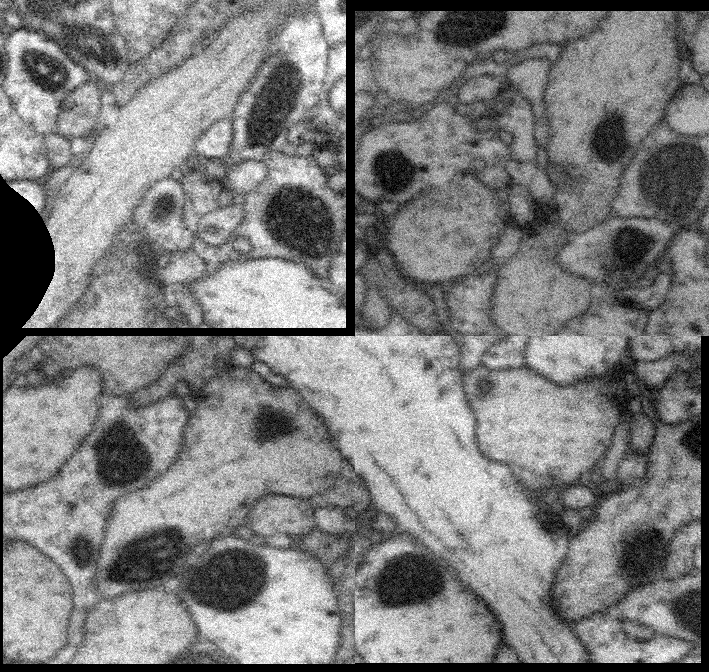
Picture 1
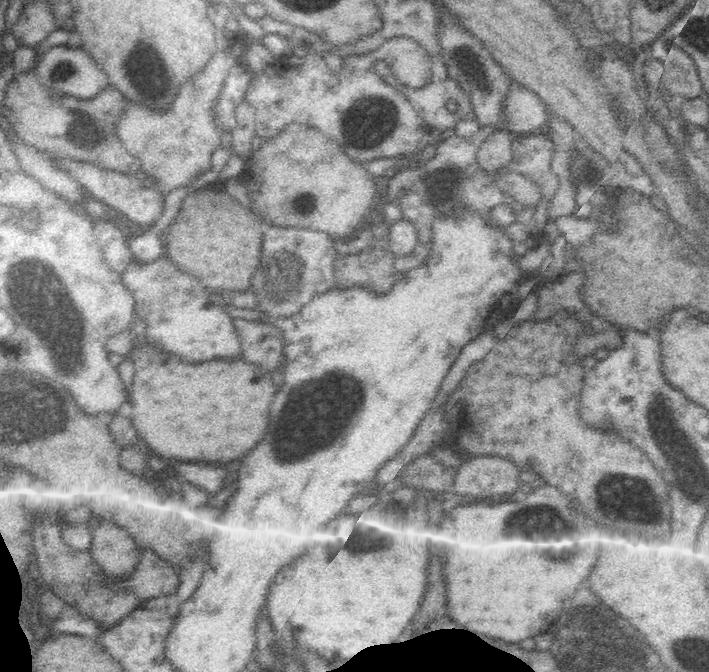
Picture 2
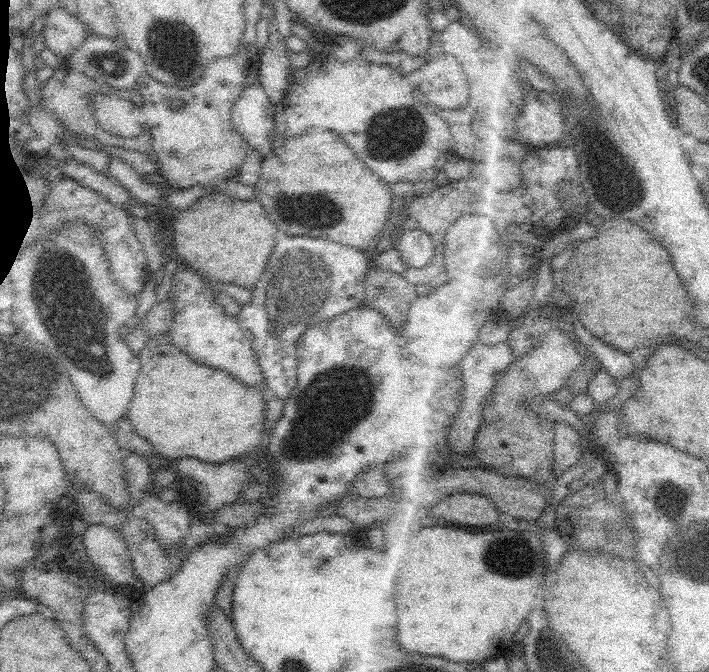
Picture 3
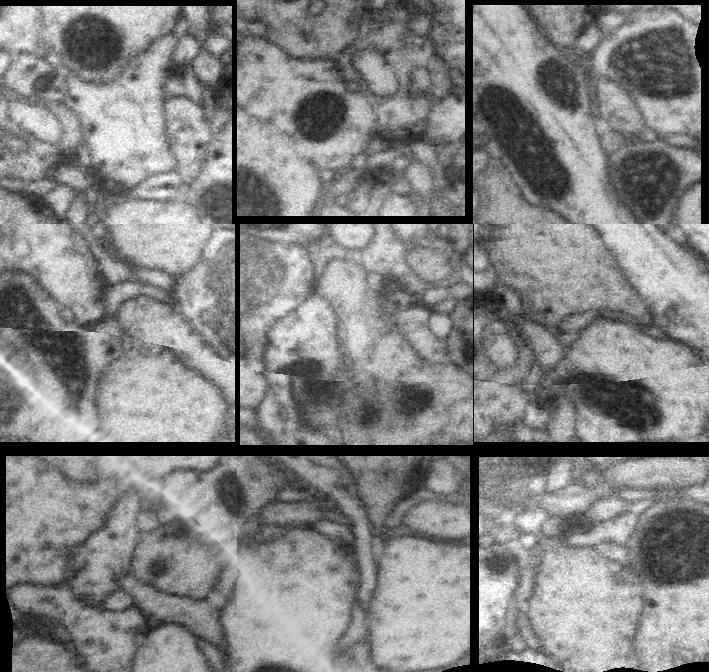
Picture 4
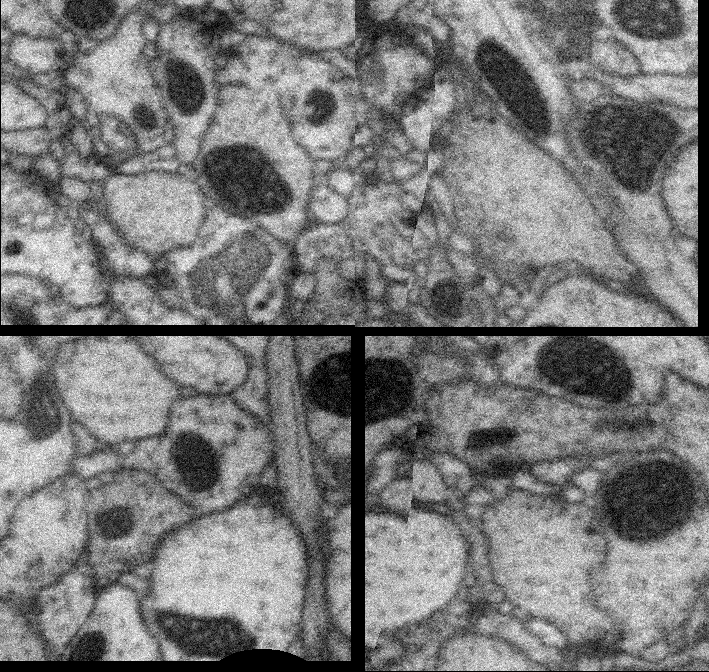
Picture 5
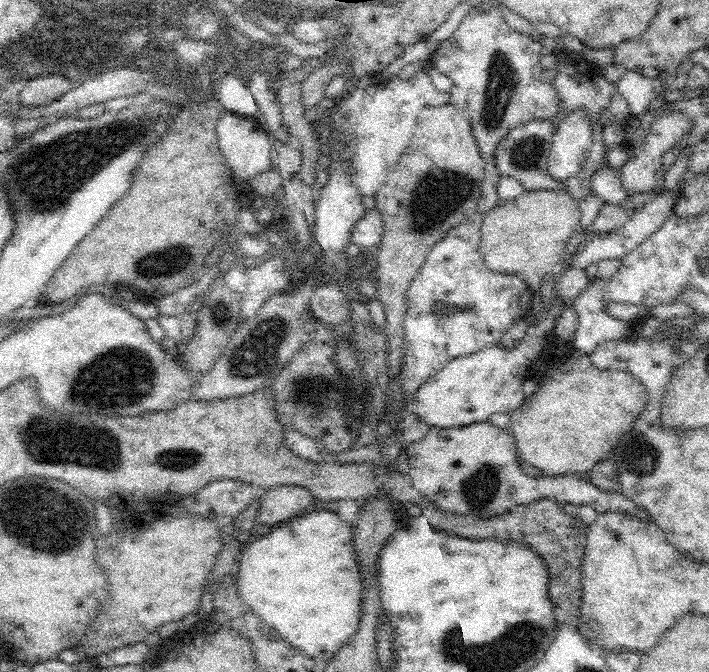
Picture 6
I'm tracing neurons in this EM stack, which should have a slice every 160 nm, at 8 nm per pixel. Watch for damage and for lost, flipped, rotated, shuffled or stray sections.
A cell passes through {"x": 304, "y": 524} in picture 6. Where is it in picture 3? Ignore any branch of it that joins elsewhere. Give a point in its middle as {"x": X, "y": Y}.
{"x": 463, "y": 594}

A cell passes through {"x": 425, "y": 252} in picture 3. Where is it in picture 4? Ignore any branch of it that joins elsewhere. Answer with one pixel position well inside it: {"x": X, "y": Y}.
{"x": 350, "y": 228}

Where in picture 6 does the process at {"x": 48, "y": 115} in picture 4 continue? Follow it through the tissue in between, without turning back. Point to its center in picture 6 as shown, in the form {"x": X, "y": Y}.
{"x": 645, "y": 173}

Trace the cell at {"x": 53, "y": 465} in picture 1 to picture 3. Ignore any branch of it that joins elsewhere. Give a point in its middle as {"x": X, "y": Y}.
{"x": 704, "y": 411}

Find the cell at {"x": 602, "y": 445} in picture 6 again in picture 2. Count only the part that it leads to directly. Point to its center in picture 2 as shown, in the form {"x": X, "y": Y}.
{"x": 216, "y": 411}

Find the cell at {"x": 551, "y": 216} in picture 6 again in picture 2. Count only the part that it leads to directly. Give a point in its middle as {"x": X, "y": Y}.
{"x": 217, "y": 240}

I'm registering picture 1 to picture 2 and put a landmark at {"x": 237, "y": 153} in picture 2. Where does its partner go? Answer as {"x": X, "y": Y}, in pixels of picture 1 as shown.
{"x": 526, "y": 196}

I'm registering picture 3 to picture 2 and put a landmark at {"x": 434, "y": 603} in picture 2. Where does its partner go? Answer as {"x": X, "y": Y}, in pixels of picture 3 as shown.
{"x": 397, "y": 621}

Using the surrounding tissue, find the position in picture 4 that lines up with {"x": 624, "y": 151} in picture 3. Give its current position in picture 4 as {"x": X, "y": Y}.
{"x": 553, "y": 150}

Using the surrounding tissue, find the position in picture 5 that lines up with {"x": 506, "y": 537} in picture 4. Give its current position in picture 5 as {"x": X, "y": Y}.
{"x": 483, "y": 499}

